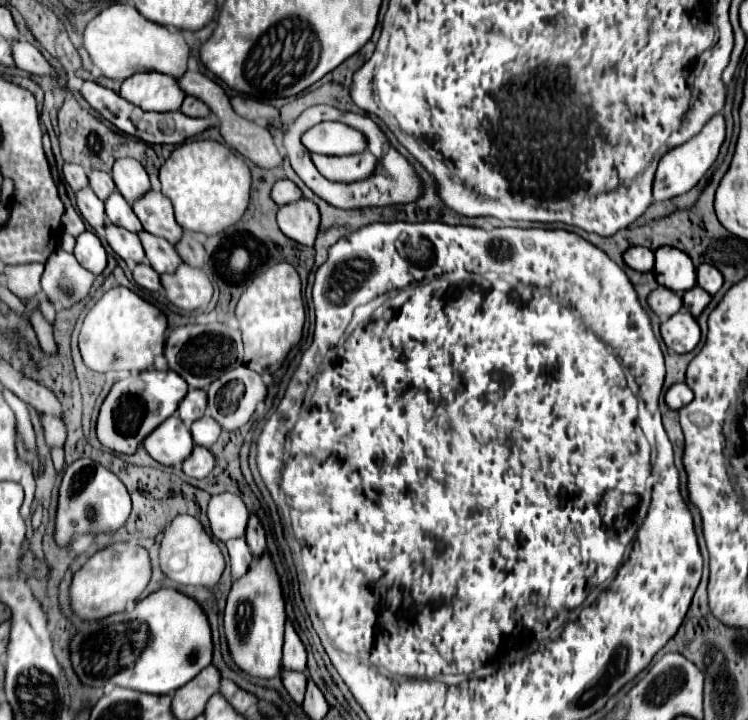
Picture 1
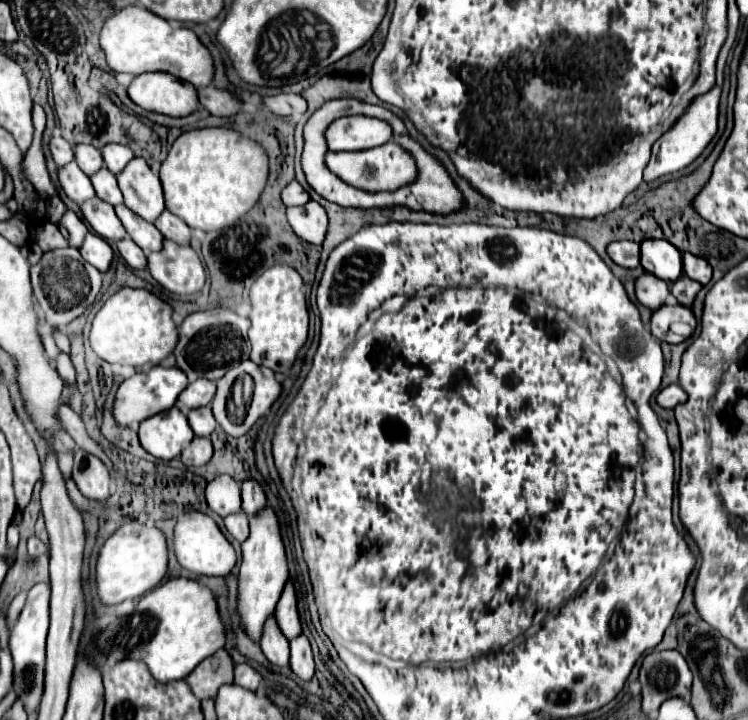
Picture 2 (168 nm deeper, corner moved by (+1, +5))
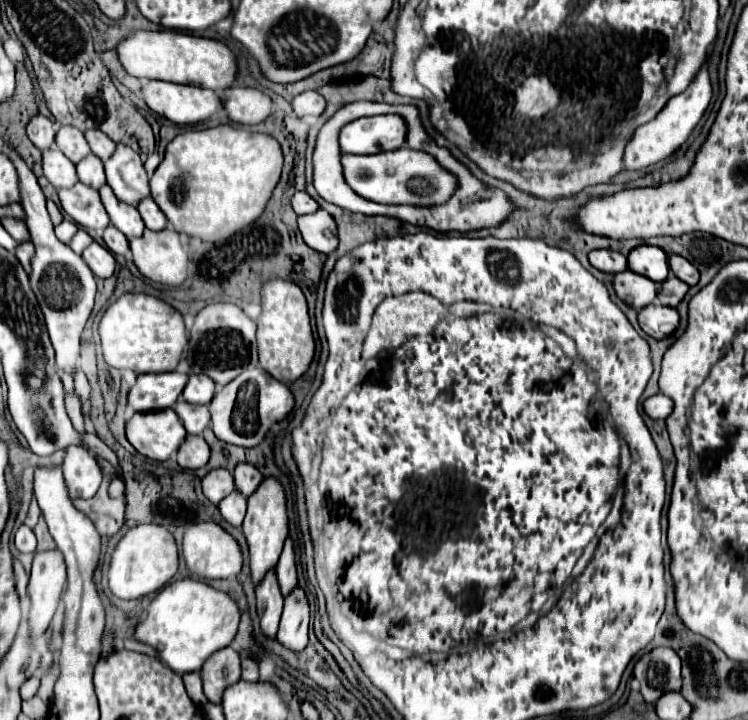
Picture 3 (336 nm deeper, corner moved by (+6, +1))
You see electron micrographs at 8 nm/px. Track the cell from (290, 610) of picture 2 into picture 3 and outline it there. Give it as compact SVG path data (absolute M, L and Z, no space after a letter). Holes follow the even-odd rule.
M291 539L285 541L285 549L283 549L283 555L281 555L279 563L277 563L275 575L277 575L277 581L279 581L281 595L287 597L297 587L297 571L295 571L295 557L293 557Z

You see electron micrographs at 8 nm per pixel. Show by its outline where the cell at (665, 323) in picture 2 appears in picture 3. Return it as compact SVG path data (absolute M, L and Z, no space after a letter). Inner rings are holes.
M647 305L639 311L641 329L653 339L665 339L679 327L679 313L665 305Z

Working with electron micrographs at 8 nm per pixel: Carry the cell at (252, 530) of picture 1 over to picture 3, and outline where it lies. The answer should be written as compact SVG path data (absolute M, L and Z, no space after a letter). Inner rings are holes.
M249 463L237 465L233 471L233 477L235 477L235 489L245 497L253 495L257 491L259 483L263 481L263 475Z

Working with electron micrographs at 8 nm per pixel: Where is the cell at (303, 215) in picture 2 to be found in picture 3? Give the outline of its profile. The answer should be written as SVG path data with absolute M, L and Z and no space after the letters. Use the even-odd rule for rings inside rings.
M319 209L315 213L301 215L301 217L297 217L297 225L303 235L303 241L311 249L327 255L337 247L335 221L331 219L331 215L327 215L327 211Z

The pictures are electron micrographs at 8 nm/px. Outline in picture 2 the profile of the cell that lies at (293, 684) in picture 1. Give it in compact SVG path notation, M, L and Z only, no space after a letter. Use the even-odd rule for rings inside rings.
M270 615L268 623L264 625L264 635L260 639L260 647L262 647L262 651L270 663L280 665L280 667L290 665L290 661L288 661L288 655L290 655L288 639L284 639L284 633L280 631L274 615Z

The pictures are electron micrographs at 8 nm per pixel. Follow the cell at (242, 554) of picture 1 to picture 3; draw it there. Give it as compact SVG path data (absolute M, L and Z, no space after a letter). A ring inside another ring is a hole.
M239 491L227 495L227 499L223 499L223 503L219 503L219 511L221 511L223 519L227 523L231 523L235 529L239 529L243 523L245 507L247 507L247 499L243 499L243 495L239 495Z

